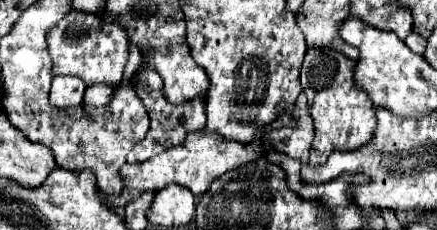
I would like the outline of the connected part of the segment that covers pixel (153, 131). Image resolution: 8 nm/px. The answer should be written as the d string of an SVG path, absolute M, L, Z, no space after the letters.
M141 70L141 72L133 74L133 88L139 94L139 100L143 102L143 106L147 108L147 114L149 114L149 120L151 120L151 128L149 128L147 136L141 142L137 142L133 146L133 150L127 154L127 162L129 164L145 162L147 158L157 154L159 150L175 146L175 144L181 144L189 132L201 130L205 126L205 98L193 98L191 102L171 104L171 102L165 100L161 86L163 86L161 78L151 70Z

